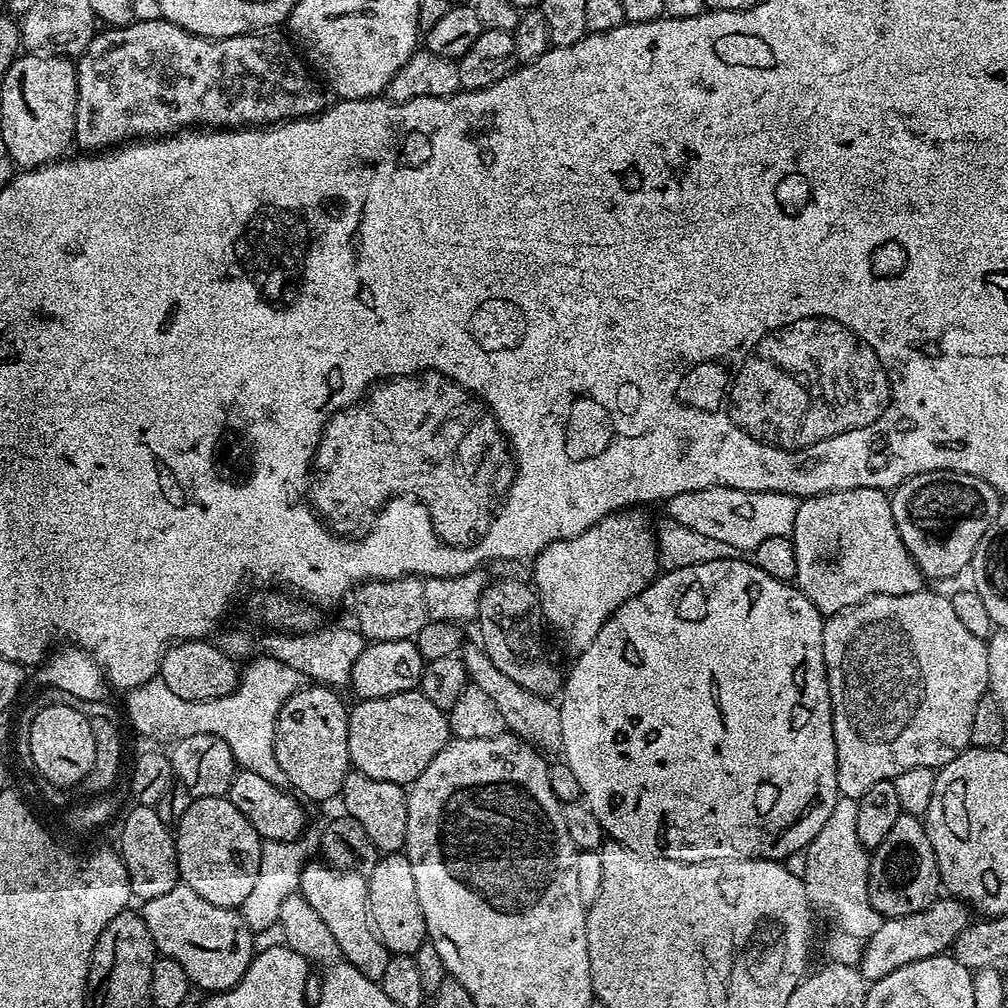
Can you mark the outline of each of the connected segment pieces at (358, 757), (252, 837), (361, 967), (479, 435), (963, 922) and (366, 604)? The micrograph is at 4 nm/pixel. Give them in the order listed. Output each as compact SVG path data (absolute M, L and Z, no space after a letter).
M419 690L399 692L386 698L361 700L353 705L348 713L348 762L355 771L366 774L366 778L410 786L448 745L450 733L446 713L438 710L438 706L434 706L434 702L430 702L430 698L423 696Z
M202 796L193 799L188 805L188 809L180 815L179 820L174 825L174 835L176 837L176 865L180 871L180 880L194 894L202 894L206 902L214 902L214 906L223 908L239 909L242 902L250 895L250 890L254 890L254 881L258 878L260 869L260 845L262 838L246 822L242 810L234 806L227 796Z
M309 862L300 875L299 895L314 906L314 911L326 922L334 942L338 942L341 957L353 964L366 978L379 981L386 970L389 950L376 936L372 920L368 917L368 881L358 872L340 872L323 862Z
M418 372L414 376L398 376L391 380L377 383L363 398L356 401L348 408L335 412L320 432L320 441L316 447L316 452L312 455L312 467L308 478L308 498L316 515L337 534L347 533L348 524L355 520L360 520L363 516L371 517L383 505L384 501L401 494L414 496L421 504L426 506L426 510L432 519L432 528L436 535L449 546L468 546L477 538L484 535L488 525L492 523L493 515L501 503L502 497L508 491L512 477L516 475L516 466L508 441L504 439L504 434L500 427L496 425L496 420L492 416L492 411L487 408L477 396L454 383L449 376L444 376L440 372Z
M949 896L937 898L926 910L889 917L878 928L877 933L864 942L864 950L858 961L860 973L869 982L881 980L886 978L886 974L894 974L894 970L902 970L902 966L909 965L910 962L943 955L969 923L970 912L967 905Z
M401 576L399 580L364 582L355 589L355 592L356 622L354 624L361 636L369 641L410 640L418 634L418 630L422 630L422 626L428 624L423 579Z

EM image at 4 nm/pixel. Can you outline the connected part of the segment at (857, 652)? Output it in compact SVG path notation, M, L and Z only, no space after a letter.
M921 590L914 594L898 594L897 596L871 596L861 604L843 608L824 621L824 665L832 703L832 725L834 726L834 746L836 747L836 769L838 770L838 786L841 796L848 796L854 801L860 799L870 786L883 780L895 780L898 774L906 774L906 770L915 768L931 768L939 770L947 766L958 754L970 745L970 726L974 722L974 710L978 702L988 692L988 667L986 654L988 645L980 640L954 614L954 606L947 595L939 596L936 592Z

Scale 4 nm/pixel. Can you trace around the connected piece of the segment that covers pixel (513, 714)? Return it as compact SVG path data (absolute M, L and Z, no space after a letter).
M479 646L467 648L463 649L462 659L471 687L485 692L494 702L494 706L498 706L498 711L502 713L504 719L505 729L511 735L519 736L541 753L563 753L562 718L559 707L549 697L536 696L530 690L518 686L518 682L506 678L506 674L502 674L502 670L498 670L498 666L494 666L494 662L490 662L490 658L485 654L483 648Z

